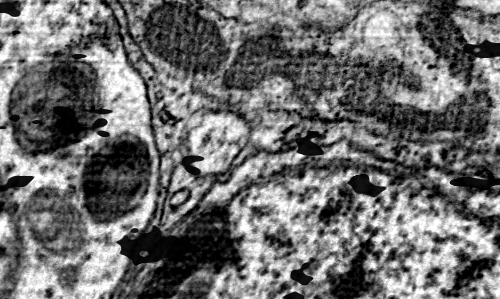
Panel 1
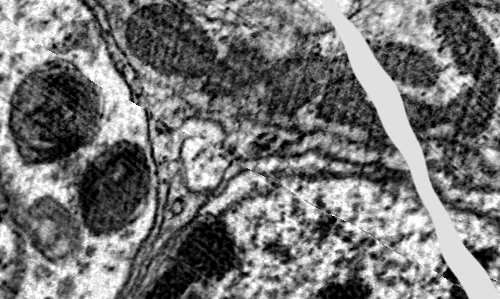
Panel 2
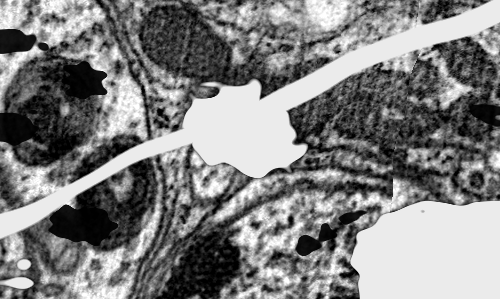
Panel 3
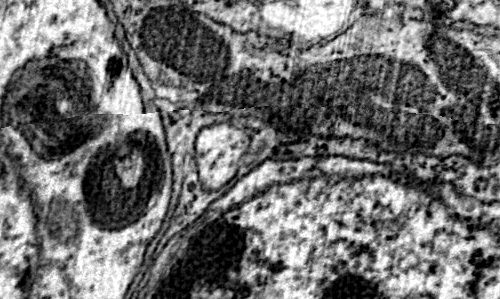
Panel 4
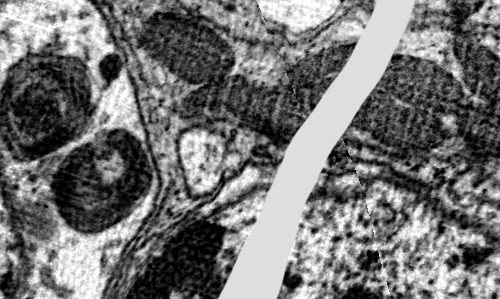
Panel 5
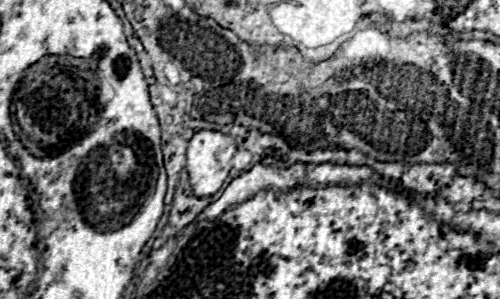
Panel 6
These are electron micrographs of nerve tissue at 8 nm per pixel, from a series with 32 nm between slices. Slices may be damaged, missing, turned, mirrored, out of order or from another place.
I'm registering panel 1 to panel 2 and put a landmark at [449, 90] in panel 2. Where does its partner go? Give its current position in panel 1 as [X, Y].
[444, 101]

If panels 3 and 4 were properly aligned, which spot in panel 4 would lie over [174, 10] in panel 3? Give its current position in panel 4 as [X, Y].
[171, 8]

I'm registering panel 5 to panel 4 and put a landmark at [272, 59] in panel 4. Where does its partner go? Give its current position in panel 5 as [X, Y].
[270, 60]

